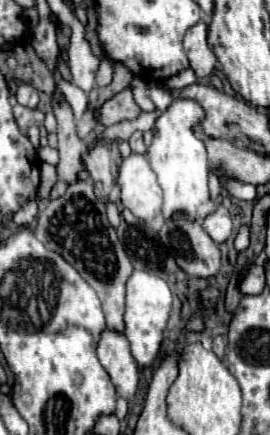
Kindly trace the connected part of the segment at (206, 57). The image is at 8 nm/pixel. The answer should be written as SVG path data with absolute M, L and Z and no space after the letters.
M198 21L192 25L184 37L184 51L190 59L190 67L194 69L196 77L208 77L212 75L216 67L216 55L208 45L208 23Z

